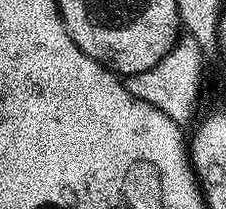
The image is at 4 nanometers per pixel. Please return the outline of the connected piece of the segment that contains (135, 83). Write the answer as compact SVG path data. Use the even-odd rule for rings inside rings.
M178 37L177 43L170 48L167 56L163 56L163 60L159 60L159 64L155 64L155 68L128 75L127 85L131 96L171 116L173 122L192 123L193 113L197 110L197 97L201 94L201 54L203 48L194 38Z

